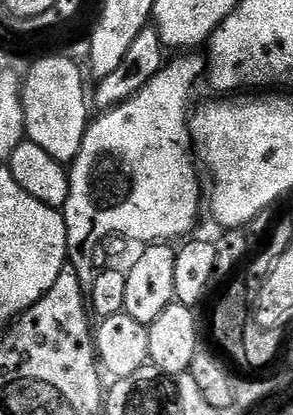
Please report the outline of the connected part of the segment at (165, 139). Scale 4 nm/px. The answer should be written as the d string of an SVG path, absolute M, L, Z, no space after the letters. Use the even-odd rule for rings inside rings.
M197 52L182 53L172 62L173 59L162 66L138 94L111 110L98 113L85 130L83 148L79 148L79 156L75 156L68 167L69 195L63 207L70 267L94 259L95 246L111 233L118 233L130 243L169 244L174 241L172 238L189 236L184 234L196 228L201 210L203 214L202 171L195 161L195 147L191 141L191 107L194 105L193 89L200 78L202 81L206 77L207 62Z

